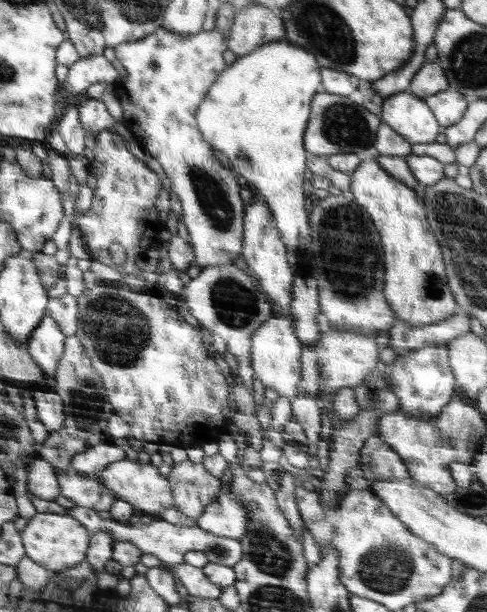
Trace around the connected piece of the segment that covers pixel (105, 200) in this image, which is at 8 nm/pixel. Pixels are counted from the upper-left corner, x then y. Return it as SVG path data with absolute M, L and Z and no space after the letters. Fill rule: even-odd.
M108 130L100 132L95 135L94 148L92 150L95 154L95 161L91 162L91 172L96 174L97 188L93 190L94 200L91 207L77 219L79 231L82 233L82 238L86 241L87 247L90 249L90 259L97 259L103 265L107 265L111 269L116 269L121 274L128 273L136 275L141 271L138 267L135 267L135 261L143 253L147 253L149 245L151 245L149 239L145 239L145 233L147 233L147 229L153 223L159 221L157 209L155 209L155 201L157 201L159 189L161 189L161 179L143 161L139 161L135 155L131 155L131 151L123 143L120 134L113 134ZM113 243L119 243L127 251L127 259L123 264L117 264L111 260L109 245L113 245Z

